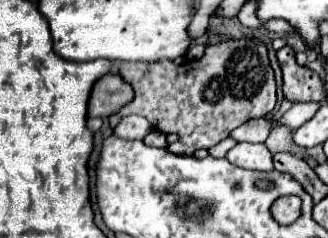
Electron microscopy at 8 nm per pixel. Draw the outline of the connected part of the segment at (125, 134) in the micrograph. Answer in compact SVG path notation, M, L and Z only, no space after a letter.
M126 116L122 118L124 122L120 122L114 130L116 136L126 138L126 140L142 140L148 132L150 132L150 124L142 118L142 116Z

